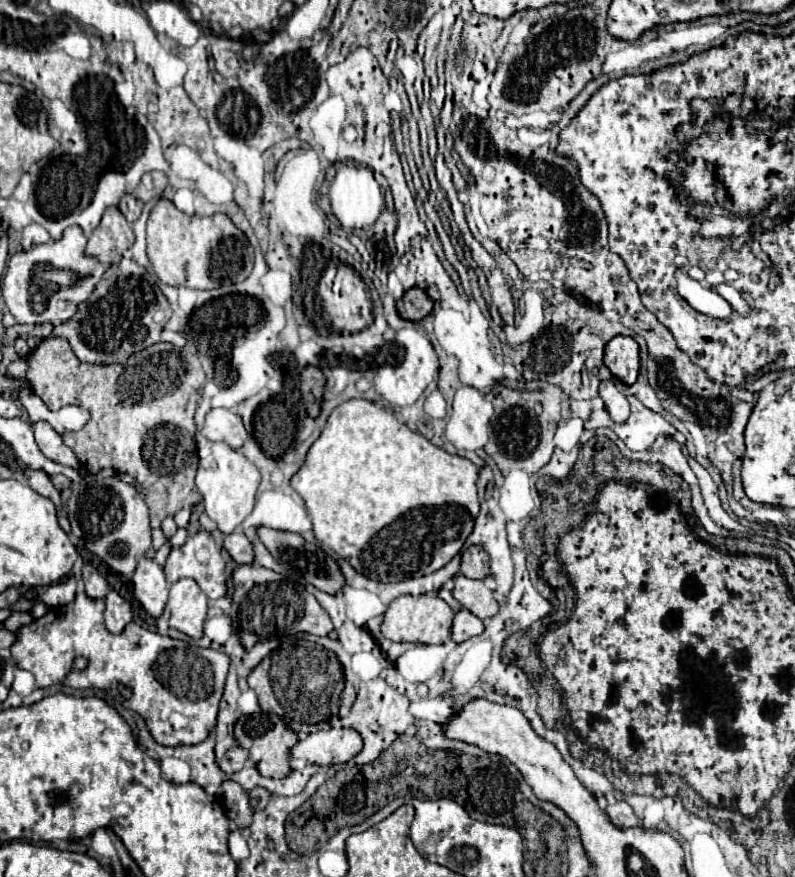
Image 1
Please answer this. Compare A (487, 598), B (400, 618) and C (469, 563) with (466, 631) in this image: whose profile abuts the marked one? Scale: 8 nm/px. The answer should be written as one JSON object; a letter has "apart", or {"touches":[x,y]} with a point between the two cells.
{"A":{"touches":[474,614]},"B":{"touches":[451,626]},"C":"apart"}

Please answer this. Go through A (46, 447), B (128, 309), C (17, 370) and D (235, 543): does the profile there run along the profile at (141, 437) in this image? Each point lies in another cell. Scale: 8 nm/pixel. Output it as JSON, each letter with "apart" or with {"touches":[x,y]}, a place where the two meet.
{"A":{"touches":[74,453]},"B":{"touches":[96,364]},"C":{"touches":[26,369]},"D":"apart"}

